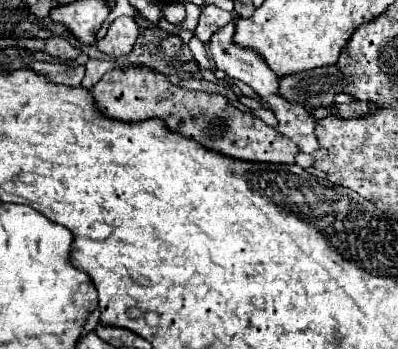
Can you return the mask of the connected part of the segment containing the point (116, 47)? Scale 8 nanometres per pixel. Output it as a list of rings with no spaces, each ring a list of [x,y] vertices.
[[[121,16],[117,20],[111,22],[107,34],[97,42],[97,48],[105,54],[109,54],[111,58],[119,58],[131,52],[135,40],[137,40],[139,28],[135,18],[131,16]]]

